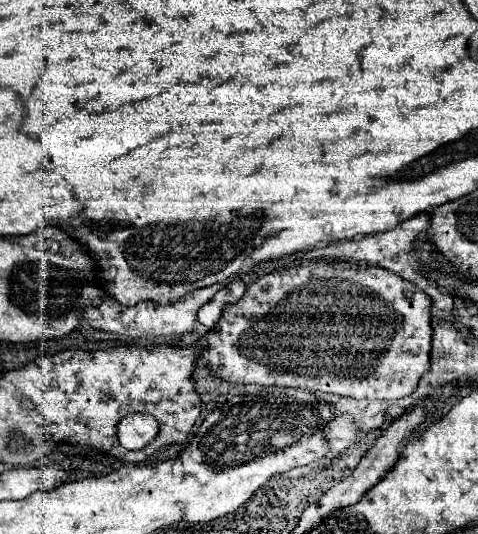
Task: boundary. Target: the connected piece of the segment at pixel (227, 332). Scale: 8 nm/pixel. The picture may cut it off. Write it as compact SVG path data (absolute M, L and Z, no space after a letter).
M312 261L308 265L300 267L290 267L282 271L268 273L254 283L248 285L244 297L236 303L230 305L224 313L222 319L218 321L220 331L208 333L208 365L212 373L224 381L230 383L244 383L244 385L278 385L278 387L300 387L308 391L318 391L318 393L334 393L340 397L352 397L352 399L382 399L382 401L396 401L402 397L408 397L414 393L418 387L420 377L430 369L430 343L432 343L432 327L430 327L430 297L416 287L414 283L398 277L396 273L374 267L374 265L364 265L364 263L354 263L354 261Z

